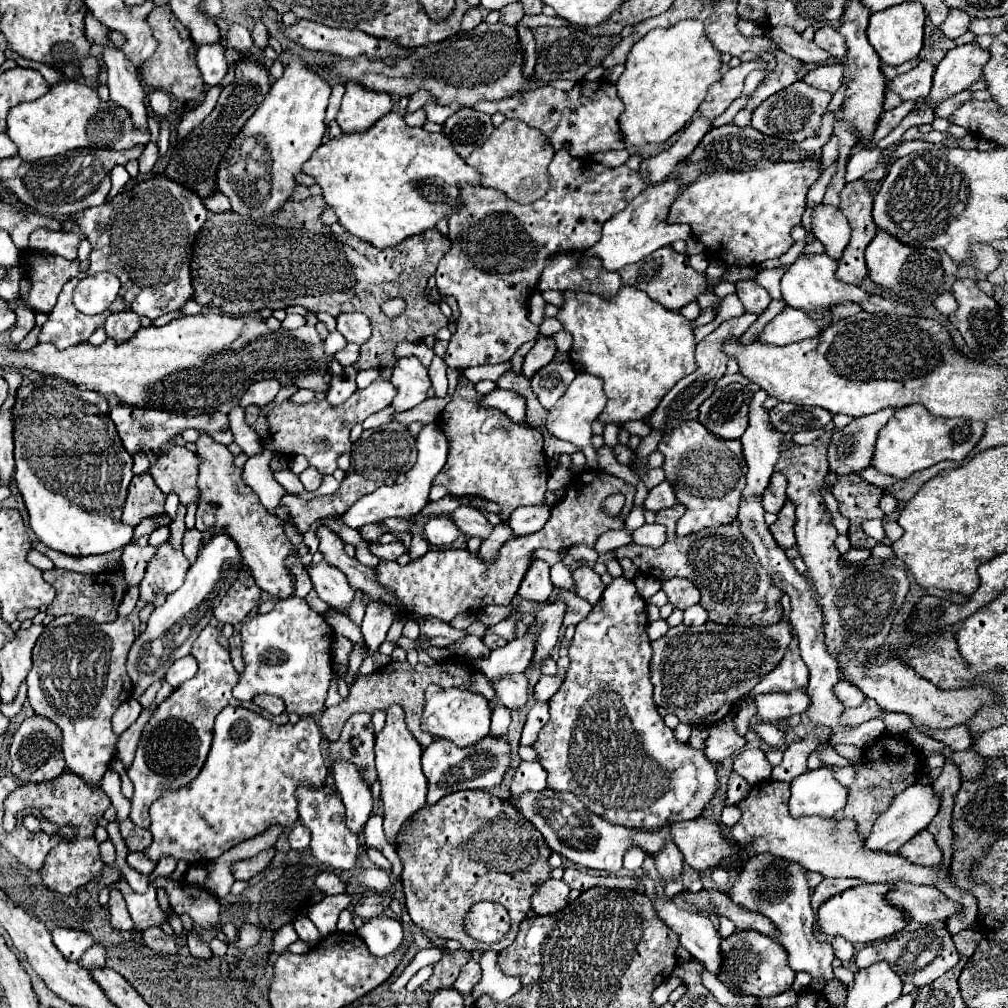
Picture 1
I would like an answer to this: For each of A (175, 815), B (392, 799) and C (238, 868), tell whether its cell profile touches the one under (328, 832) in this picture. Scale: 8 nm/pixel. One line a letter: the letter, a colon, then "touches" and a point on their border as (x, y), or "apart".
A: touches (297, 799)
B: apart
C: apart

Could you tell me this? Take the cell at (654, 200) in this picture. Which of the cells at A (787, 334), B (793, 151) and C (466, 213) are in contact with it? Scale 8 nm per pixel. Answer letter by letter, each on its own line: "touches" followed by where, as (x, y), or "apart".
A: apart
B: touches (670, 206)
C: touches (612, 218)

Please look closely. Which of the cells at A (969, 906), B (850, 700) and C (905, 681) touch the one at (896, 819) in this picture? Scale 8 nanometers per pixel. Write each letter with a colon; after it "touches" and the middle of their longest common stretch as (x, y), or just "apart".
A: touches (877, 851)
B: apart
C: apart

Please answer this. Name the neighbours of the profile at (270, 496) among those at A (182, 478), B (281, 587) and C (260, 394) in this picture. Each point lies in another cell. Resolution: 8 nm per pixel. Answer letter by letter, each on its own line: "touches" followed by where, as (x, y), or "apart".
A: apart
B: touches (255, 493)
C: apart

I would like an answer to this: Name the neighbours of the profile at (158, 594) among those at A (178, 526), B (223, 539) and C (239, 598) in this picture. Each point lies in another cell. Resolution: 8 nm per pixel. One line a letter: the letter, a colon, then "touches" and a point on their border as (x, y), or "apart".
A: touches (172, 546)
B: touches (175, 589)
C: apart

